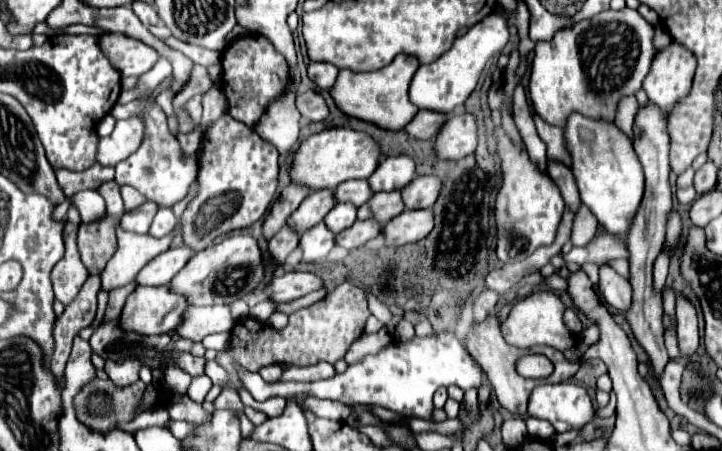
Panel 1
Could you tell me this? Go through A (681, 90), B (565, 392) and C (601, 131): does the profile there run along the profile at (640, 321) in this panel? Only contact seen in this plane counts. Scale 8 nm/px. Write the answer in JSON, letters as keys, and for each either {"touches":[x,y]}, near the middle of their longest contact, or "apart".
{"A":{"touches":[658,106]},"B":"apart","C":{"touches":[644,183]}}

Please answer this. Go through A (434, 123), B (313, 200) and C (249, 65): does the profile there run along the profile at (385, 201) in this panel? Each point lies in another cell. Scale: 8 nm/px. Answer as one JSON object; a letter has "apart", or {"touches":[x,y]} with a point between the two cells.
{"A":"apart","B":"apart","C":"apart"}

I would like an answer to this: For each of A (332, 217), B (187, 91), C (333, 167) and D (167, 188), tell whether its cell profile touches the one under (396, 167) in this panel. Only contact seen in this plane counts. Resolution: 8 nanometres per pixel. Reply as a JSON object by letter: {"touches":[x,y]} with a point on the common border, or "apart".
{"A":"apart","B":"apart","C":{"touches":[375,168]},"D":"apart"}

